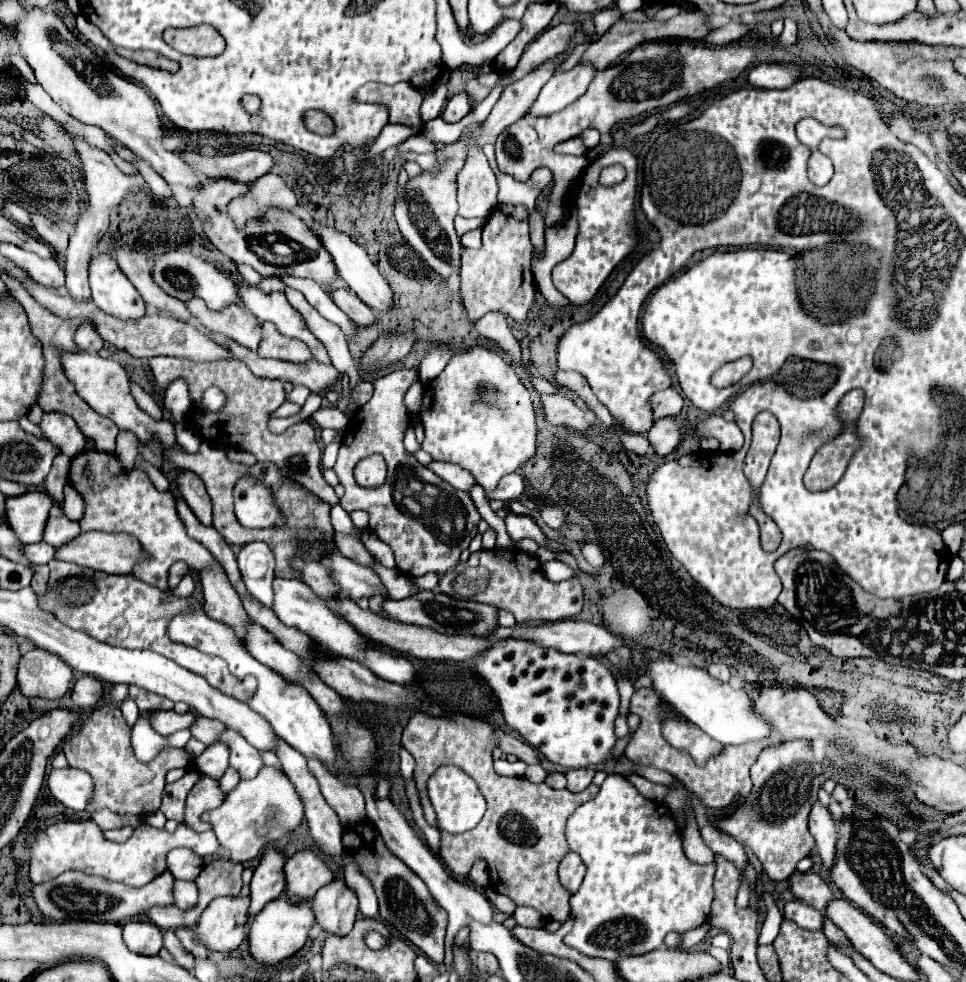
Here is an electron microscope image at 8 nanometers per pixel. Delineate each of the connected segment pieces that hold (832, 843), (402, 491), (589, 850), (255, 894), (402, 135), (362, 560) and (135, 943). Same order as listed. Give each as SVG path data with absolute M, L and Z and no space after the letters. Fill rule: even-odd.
M820 800L812 806L810 812L810 832L816 840L816 848L818 854L822 856L822 864L830 868L836 852L836 826L828 806L824 806Z
M394 370L374 382L374 396L368 404L358 408L344 432L344 440L334 464L334 472L344 484L346 492L340 498L344 510L364 510L370 514L370 530L386 542L394 556L396 568L410 576L424 576L426 572L446 574L458 564L460 552L468 548L470 540L478 534L480 514L468 492L452 488L432 470L422 466L412 454L406 452L402 438L408 428L408 412L404 394L416 380L416 370ZM380 452L388 464L388 480L380 490L360 488L352 476L360 458ZM426 488L438 490L428 494Z
M608 774L600 792L590 802L582 804L568 820L566 838L588 868L580 890L570 898L574 928L564 938L564 944L576 948L584 956L618 960L622 956L638 956L656 950L664 944L668 932L686 932L708 920L714 898L712 878L714 864L694 864L682 850L680 830L674 814L662 802L644 798L624 776Z
M266 846L258 868L252 878L250 892L250 918L256 916L270 900L278 898L284 890L284 864L286 858L282 850L274 846Z
M386 124L384 130L380 132L380 136L374 140L374 144L370 146L370 150L366 152L368 156L376 156L382 154L386 148L390 146L398 146L400 142L404 142L406 138L410 138L414 134L412 128L402 126L402 124Z
M334 532L334 544L336 544L336 548L338 548L340 554L352 558L354 562L358 562L362 566L370 566L372 564L370 552L364 548L364 544L360 542L360 538L356 538L354 534Z
M132 920L124 924L124 942L136 954L156 956L162 948L162 932L150 922Z

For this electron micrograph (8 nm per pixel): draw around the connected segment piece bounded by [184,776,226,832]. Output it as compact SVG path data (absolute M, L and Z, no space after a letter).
M202 776L202 780L190 790L190 794L186 798L184 824L188 824L196 832L210 830L210 824L202 822L200 816L202 816L202 812L220 806L224 802L224 798L226 798L226 792L220 790L218 780L212 780L210 776Z

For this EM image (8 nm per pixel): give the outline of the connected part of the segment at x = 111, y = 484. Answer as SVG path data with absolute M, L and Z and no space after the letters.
M96 450L80 452L80 456L72 458L70 464L70 486L84 498L84 516L80 520L82 532L100 530L100 532L124 532L136 536L142 550L148 554L142 558L134 576L152 584L160 590L168 588L168 568L170 564L184 560L194 570L202 570L214 564L214 556L196 544L186 532L184 522L176 512L176 498L172 492L158 492L150 480L150 476L140 468L144 464L142 456L136 456L134 468L128 472L116 454L104 454Z

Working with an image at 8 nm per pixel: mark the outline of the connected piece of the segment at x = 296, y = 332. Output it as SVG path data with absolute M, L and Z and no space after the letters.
M236 282L236 288L240 288L240 302L258 320L268 320L268 322L276 324L280 334L302 340L310 348L310 352L314 354L314 358L318 362L330 364L330 356L326 352L326 346L308 330L302 314L288 304L284 292L266 294L262 290L258 290L256 286L248 286L242 282Z

